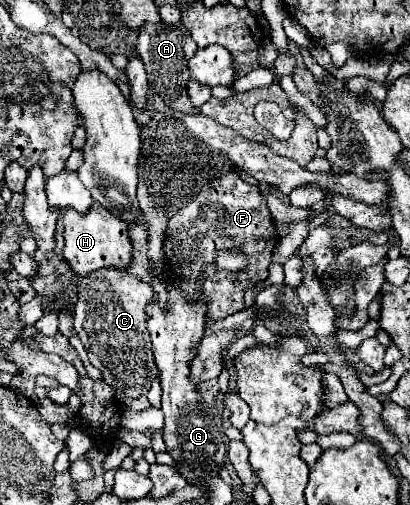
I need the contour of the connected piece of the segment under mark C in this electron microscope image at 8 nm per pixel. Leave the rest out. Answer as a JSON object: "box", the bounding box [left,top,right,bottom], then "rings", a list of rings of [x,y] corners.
{"box":[73,268,157,398],"rings":[[[99,268],[89,276],[83,276],[77,286],[79,298],[73,310],[75,330],[89,352],[91,364],[103,372],[109,386],[121,388],[127,398],[145,396],[157,376],[145,312],[145,306],[153,300],[155,292],[137,276],[117,268]]]}

